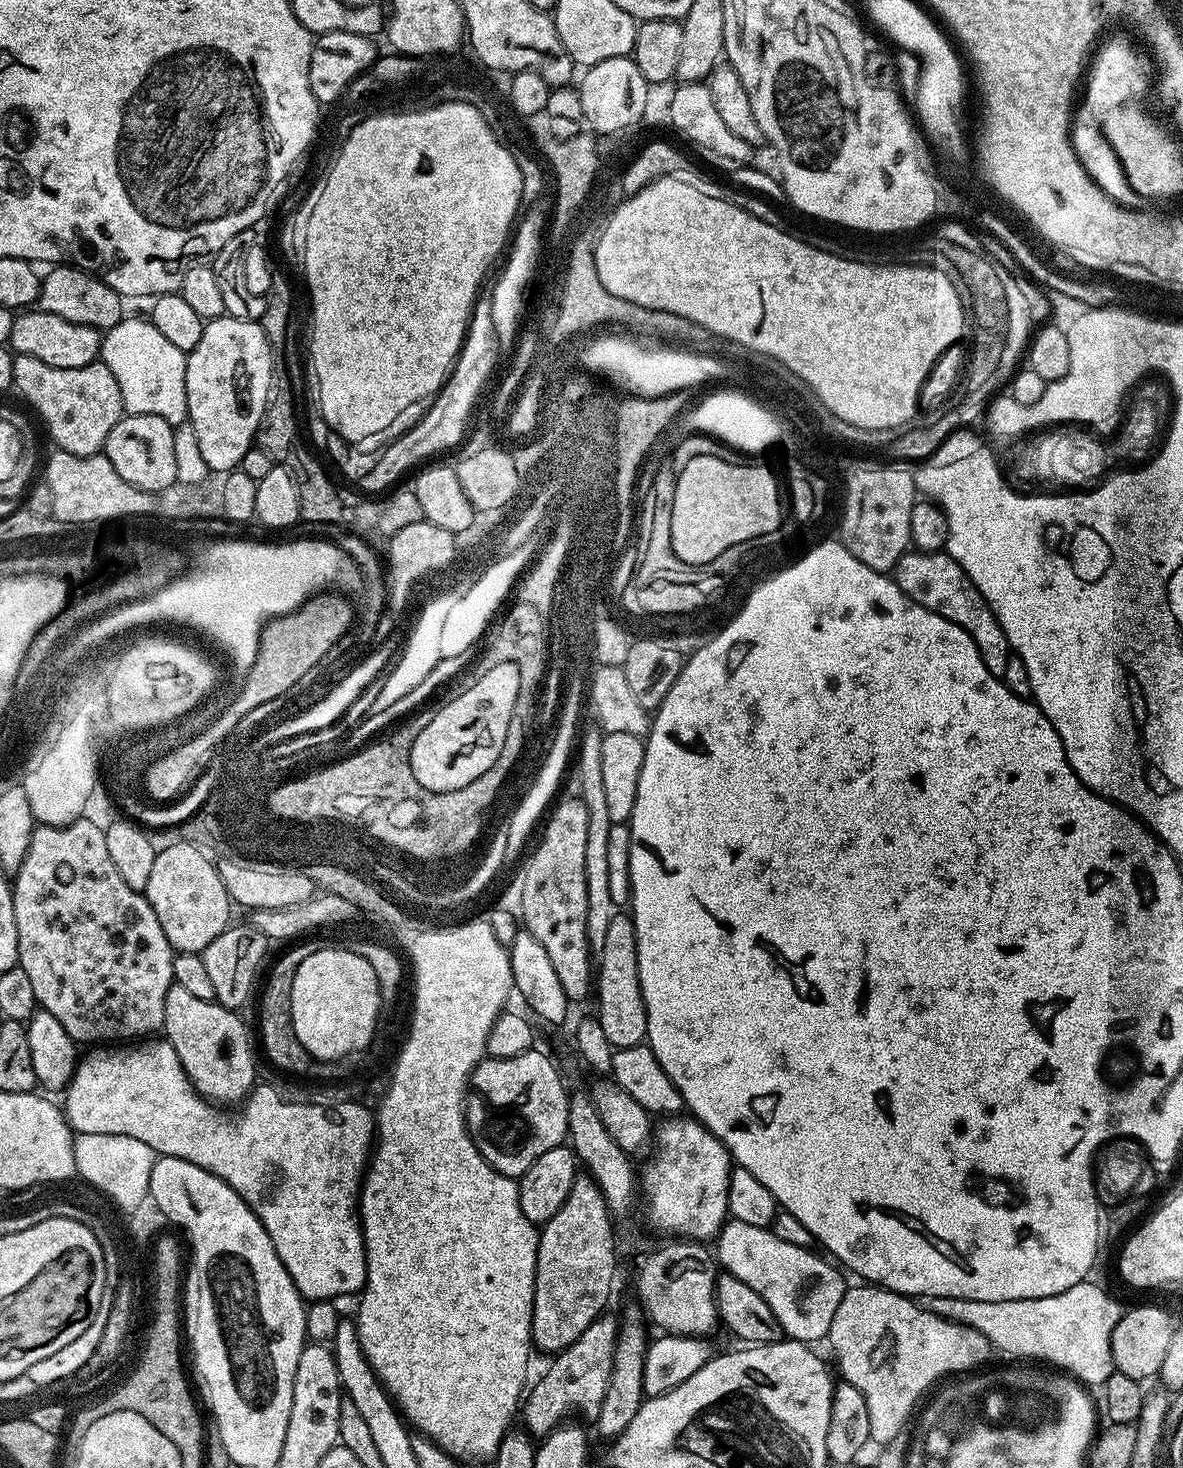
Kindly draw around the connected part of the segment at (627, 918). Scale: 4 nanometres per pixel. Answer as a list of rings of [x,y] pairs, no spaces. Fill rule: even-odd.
[[[618,914],[606,929],[602,954],[598,957],[600,969],[596,972],[596,1012],[602,1031],[613,1049],[629,1048],[645,1043],[648,1038],[648,1019],[642,998],[638,974],[638,942],[631,915]]]

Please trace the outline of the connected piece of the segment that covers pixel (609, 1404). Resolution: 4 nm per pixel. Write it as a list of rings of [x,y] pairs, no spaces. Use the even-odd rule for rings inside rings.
[[[634,1306],[624,1312],[624,1320],[619,1321],[616,1334],[616,1353],[614,1354],[614,1366],[610,1374],[610,1386],[606,1390],[606,1398],[602,1398],[602,1410],[598,1410],[598,1418],[594,1422],[594,1428],[600,1436],[605,1436],[605,1441],[616,1439],[626,1426],[630,1426],[634,1414],[638,1414],[640,1405],[644,1403],[644,1363],[650,1343],[649,1337],[644,1337],[645,1317],[641,1309]]]

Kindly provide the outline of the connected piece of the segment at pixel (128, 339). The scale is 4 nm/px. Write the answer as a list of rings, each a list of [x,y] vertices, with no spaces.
[[[123,318],[103,333],[99,359],[114,374],[118,390],[122,390],[122,402],[127,415],[154,414],[166,418],[173,426],[186,420],[186,362],[185,352],[173,346],[152,325],[151,319],[129,320]]]

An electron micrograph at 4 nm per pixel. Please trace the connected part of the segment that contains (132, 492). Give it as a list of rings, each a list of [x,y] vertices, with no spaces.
[[[59,450],[53,453],[44,468],[44,480],[52,503],[50,516],[61,526],[96,524],[99,520],[120,520],[123,516],[148,516],[157,511],[157,497],[126,482],[104,455],[79,456]]]

